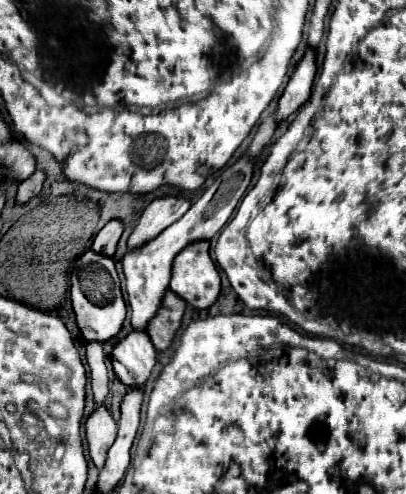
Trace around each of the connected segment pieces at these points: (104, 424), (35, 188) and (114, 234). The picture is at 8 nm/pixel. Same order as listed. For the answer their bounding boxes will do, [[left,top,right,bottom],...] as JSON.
[[86,406,116,470],[16,170,44,204],[92,220,122,258]]

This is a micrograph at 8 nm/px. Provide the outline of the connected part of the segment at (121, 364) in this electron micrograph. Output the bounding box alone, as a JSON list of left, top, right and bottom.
[112,332,156,388]

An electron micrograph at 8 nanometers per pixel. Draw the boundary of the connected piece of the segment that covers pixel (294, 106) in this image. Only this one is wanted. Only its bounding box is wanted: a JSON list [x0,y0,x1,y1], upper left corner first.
[276,50,316,124]

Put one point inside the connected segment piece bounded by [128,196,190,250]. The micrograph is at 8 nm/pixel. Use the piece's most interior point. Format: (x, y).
(161, 213)

